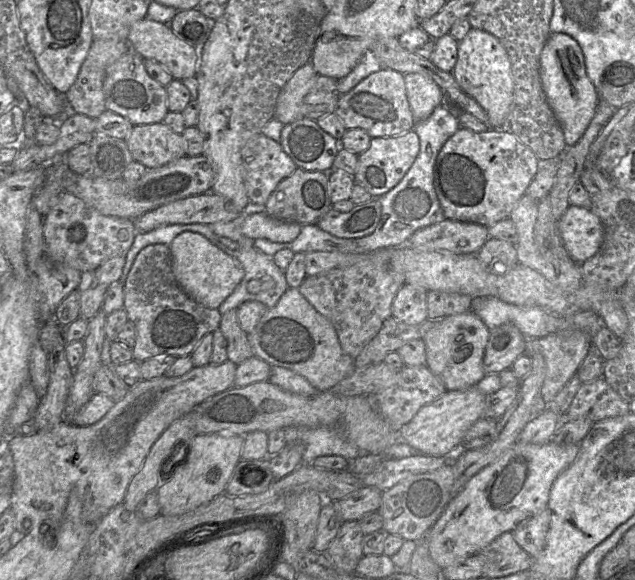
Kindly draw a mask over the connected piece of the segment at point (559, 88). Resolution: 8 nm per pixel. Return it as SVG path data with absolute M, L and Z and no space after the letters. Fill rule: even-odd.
M566 33L549 35L540 56L540 79L548 103L562 126L566 145L575 145L593 119L600 97L587 75L583 51L574 38Z

